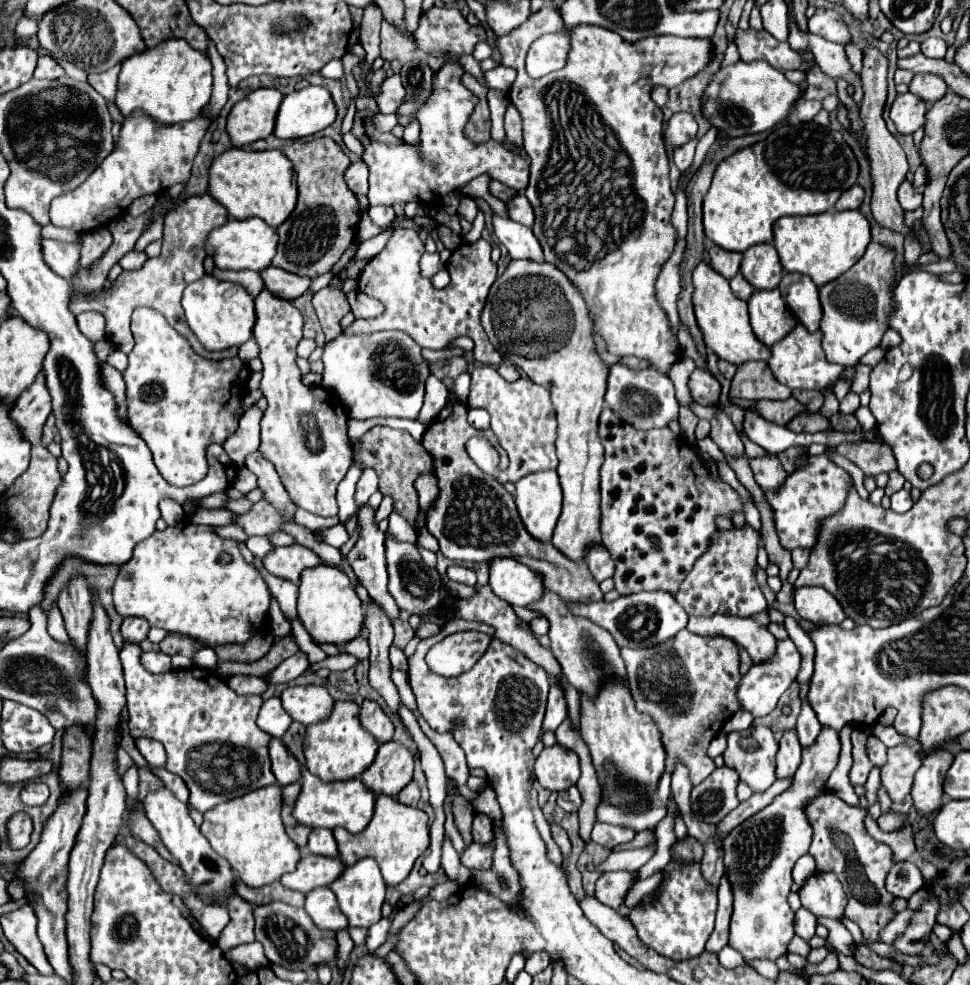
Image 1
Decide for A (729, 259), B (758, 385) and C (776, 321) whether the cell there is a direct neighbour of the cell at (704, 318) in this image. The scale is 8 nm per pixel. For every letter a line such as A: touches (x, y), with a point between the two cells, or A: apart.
A: touches (717, 272)
B: touches (752, 360)
C: touches (753, 329)

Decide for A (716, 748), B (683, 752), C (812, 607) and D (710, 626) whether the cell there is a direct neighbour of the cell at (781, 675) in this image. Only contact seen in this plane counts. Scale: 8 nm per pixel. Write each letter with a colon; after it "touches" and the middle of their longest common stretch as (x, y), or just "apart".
A: apart
B: touches (736, 694)
C: apart
D: touches (770, 658)

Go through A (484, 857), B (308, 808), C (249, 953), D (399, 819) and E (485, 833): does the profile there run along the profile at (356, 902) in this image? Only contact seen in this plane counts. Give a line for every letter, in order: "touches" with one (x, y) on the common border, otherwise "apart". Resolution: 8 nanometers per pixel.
A: apart
B: apart
C: apart
D: touches (377, 864)
E: apart

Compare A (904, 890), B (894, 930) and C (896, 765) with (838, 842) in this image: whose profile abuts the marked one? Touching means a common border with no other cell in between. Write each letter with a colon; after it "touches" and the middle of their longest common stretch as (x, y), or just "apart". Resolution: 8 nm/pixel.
A: touches (885, 883)
B: touches (885, 926)
C: apart

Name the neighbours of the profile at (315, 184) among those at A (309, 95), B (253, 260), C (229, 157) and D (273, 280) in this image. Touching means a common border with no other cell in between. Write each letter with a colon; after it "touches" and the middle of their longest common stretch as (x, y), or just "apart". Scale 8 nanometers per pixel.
A: touches (299, 138)
B: touches (277, 245)
C: touches (296, 185)
D: touches (292, 272)

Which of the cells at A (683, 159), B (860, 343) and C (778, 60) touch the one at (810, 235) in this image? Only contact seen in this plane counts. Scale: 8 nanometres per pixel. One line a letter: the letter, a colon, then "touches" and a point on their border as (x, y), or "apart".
A: apart
B: touches (848, 268)
C: apart

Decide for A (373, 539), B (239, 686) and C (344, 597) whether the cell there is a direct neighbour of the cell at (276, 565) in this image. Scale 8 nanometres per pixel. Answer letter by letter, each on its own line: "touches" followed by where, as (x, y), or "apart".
A: apart
B: apart
C: touches (307, 569)

